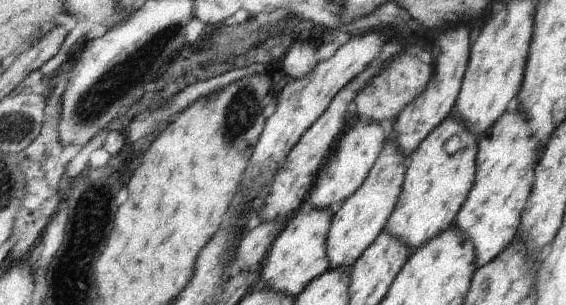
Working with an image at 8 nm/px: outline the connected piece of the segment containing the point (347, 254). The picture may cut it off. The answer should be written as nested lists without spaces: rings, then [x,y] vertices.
[[[388,137],[383,142],[384,149],[380,148],[379,159],[376,160],[362,187],[335,209],[335,217],[327,239],[327,254],[334,268],[352,267],[359,257],[363,256],[364,251],[378,239],[380,232],[386,227],[387,220],[398,203],[408,160]]]

